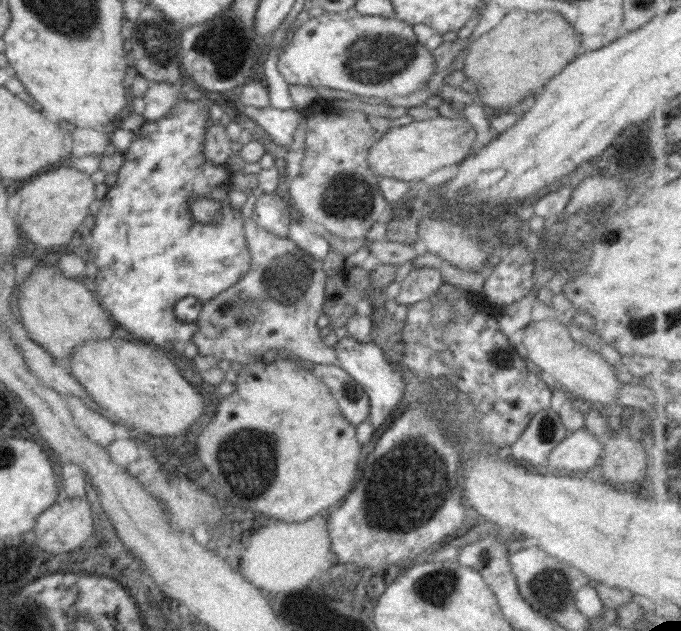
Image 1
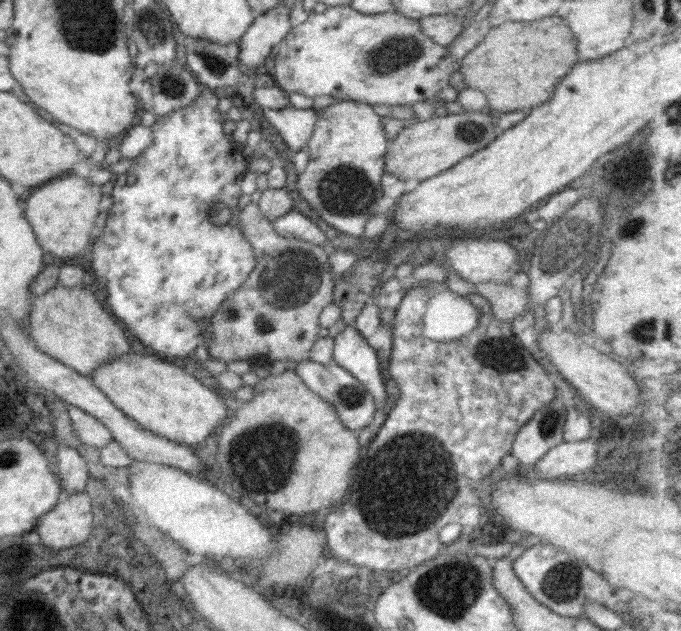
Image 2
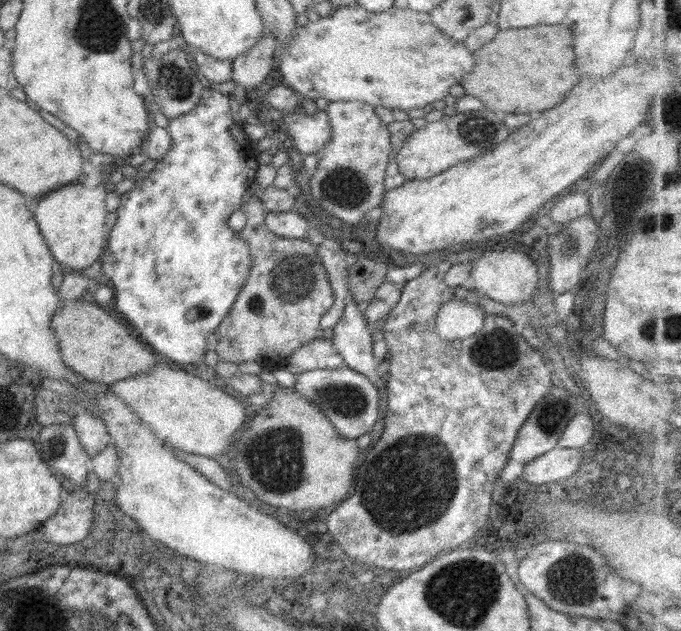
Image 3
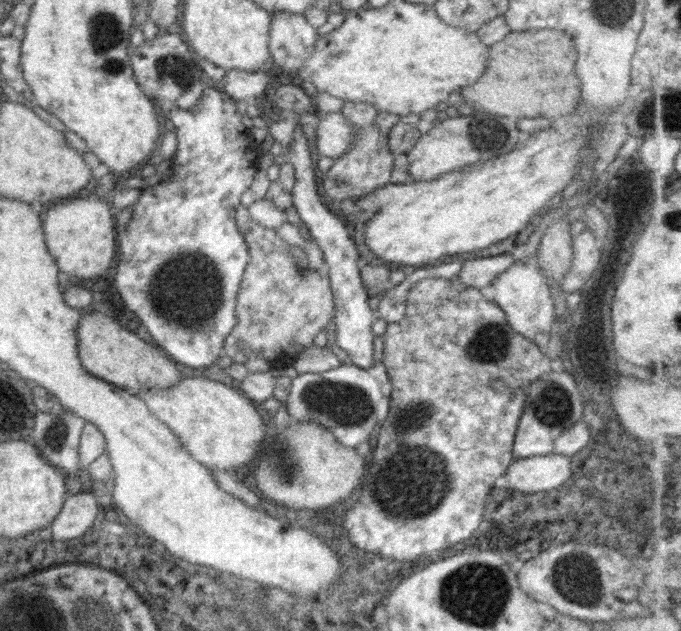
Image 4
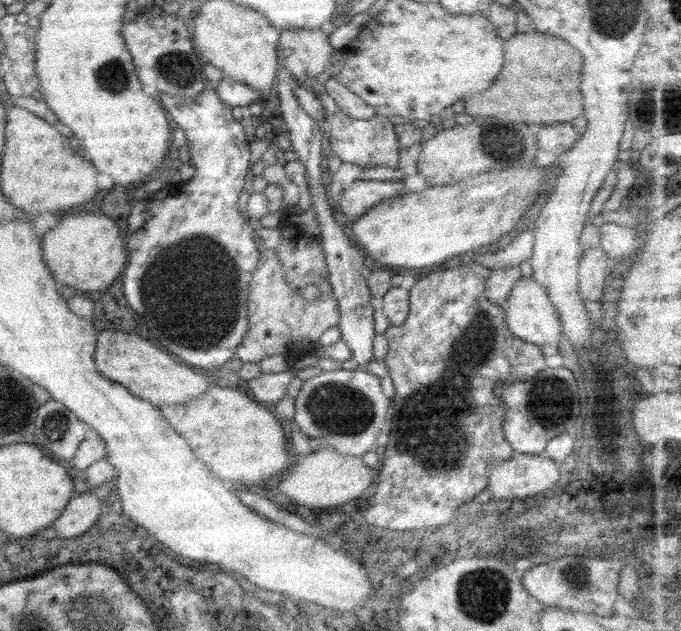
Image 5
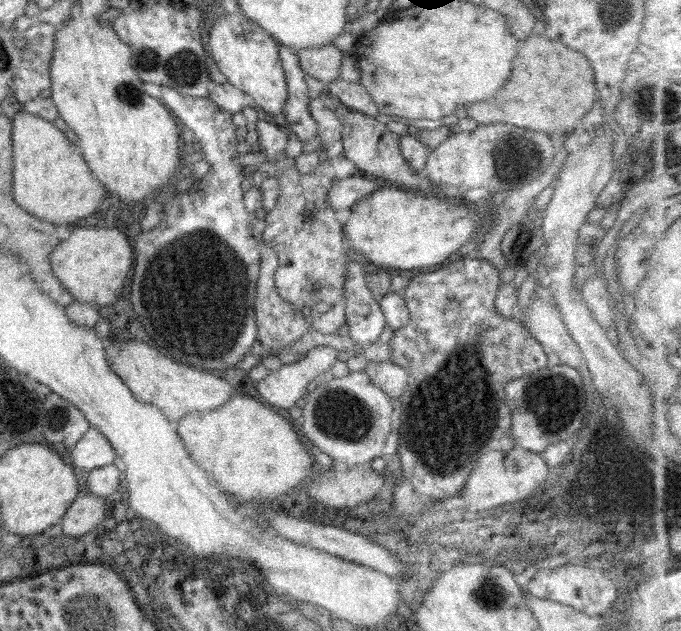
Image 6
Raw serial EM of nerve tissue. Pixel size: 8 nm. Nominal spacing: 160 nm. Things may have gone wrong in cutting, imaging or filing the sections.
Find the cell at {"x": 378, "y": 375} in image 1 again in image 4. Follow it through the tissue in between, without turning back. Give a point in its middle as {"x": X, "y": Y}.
{"x": 353, "y": 315}

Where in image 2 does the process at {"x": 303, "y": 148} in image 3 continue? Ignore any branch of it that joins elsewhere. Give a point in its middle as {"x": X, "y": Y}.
{"x": 295, "y": 126}

